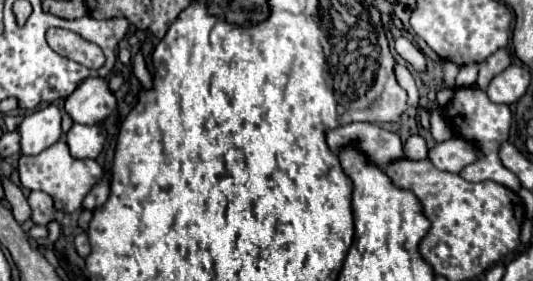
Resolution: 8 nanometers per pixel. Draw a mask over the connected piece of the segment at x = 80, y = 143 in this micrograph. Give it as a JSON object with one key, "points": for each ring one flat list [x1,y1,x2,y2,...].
{"points":[[73,125,67,133,67,145,75,159,95,159,105,143,105,129,101,125]]}

